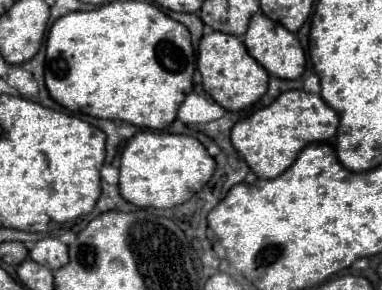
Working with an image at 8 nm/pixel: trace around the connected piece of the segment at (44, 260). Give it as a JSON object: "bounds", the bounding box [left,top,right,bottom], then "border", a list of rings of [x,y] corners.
{"bounds":[28,237,68,271],"border":[[[44,237],[30,249],[28,257],[50,271],[56,271],[68,263],[68,247],[56,237]]]}

